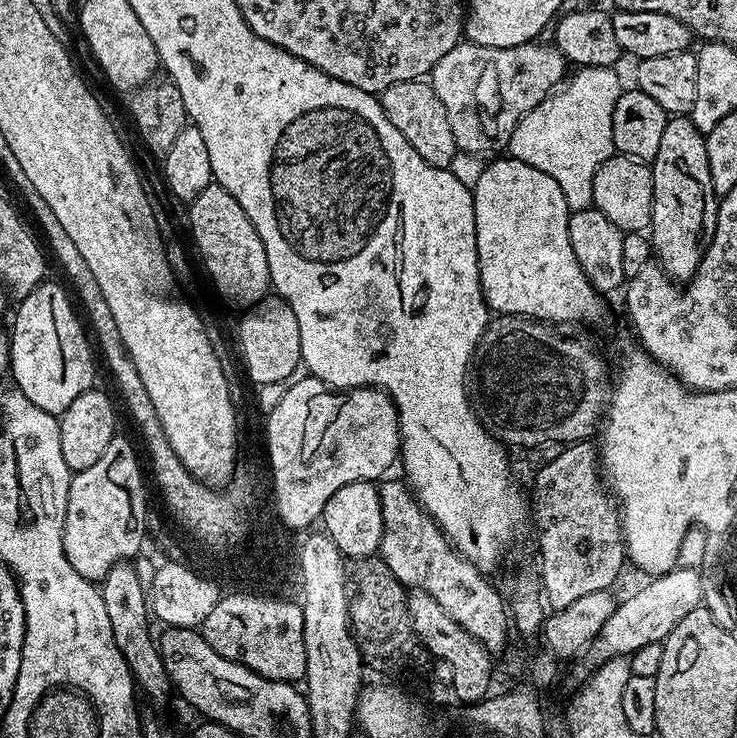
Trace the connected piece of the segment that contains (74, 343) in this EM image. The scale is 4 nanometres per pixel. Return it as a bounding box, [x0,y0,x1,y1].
[10,284,96,414]

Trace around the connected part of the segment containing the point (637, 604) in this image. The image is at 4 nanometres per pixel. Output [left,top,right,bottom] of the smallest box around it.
[590,566,704,662]

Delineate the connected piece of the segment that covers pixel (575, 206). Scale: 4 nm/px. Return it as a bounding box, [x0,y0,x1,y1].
[507,67,622,212]

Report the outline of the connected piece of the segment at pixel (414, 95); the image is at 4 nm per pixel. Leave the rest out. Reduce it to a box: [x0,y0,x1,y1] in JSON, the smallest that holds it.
[378,79,458,169]

